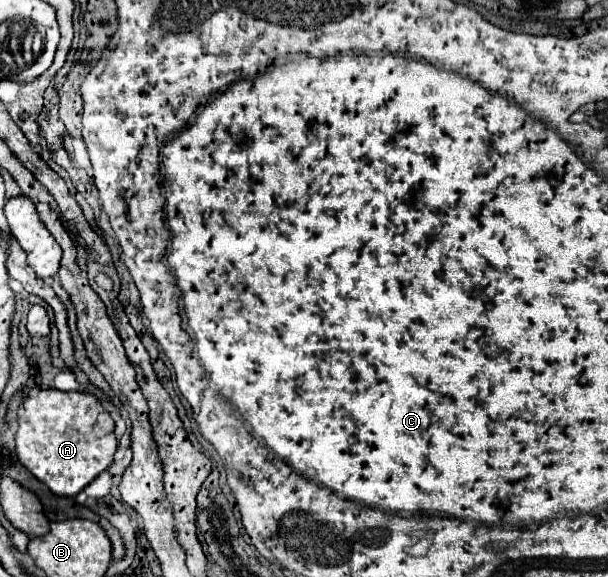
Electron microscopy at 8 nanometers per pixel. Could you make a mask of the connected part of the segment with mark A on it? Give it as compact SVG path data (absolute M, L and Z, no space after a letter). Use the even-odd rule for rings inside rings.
M46 389L24 401L16 433L18 461L58 497L74 497L112 463L118 441L108 411L88 393Z

